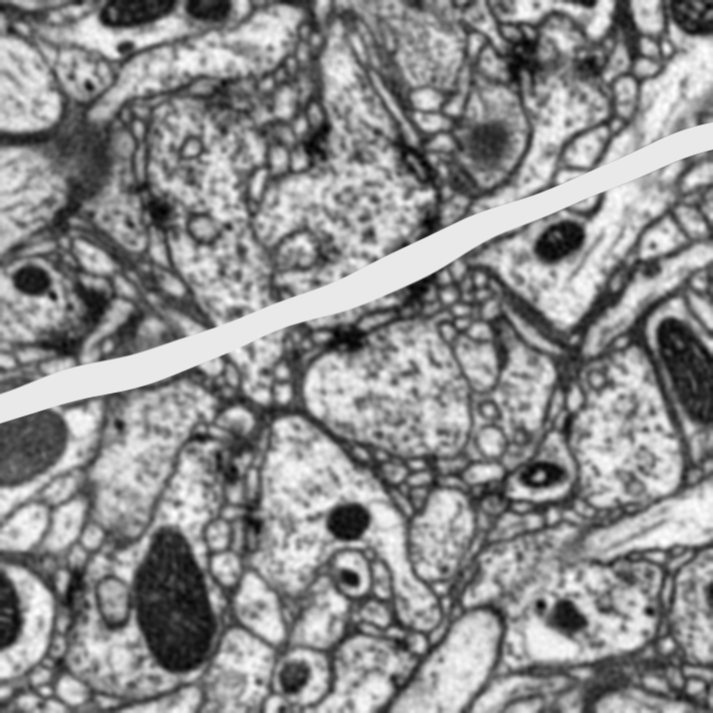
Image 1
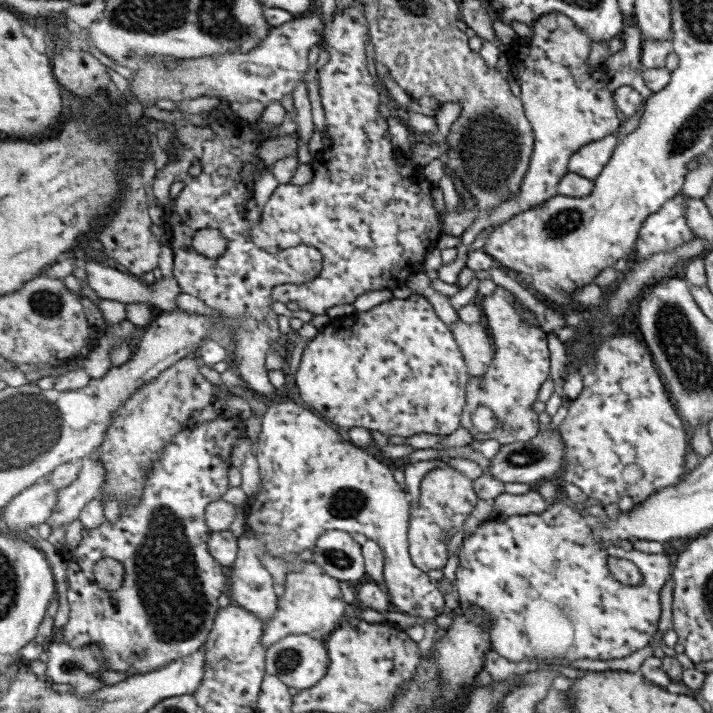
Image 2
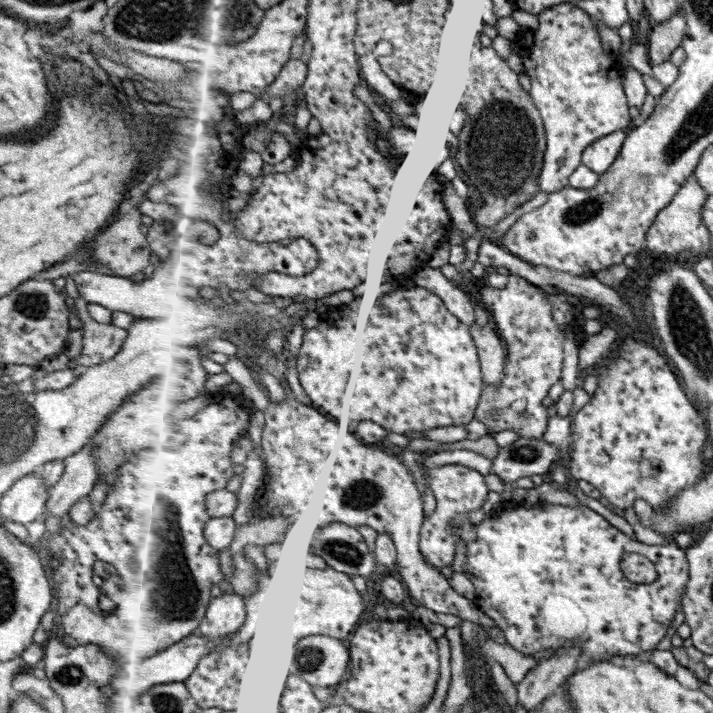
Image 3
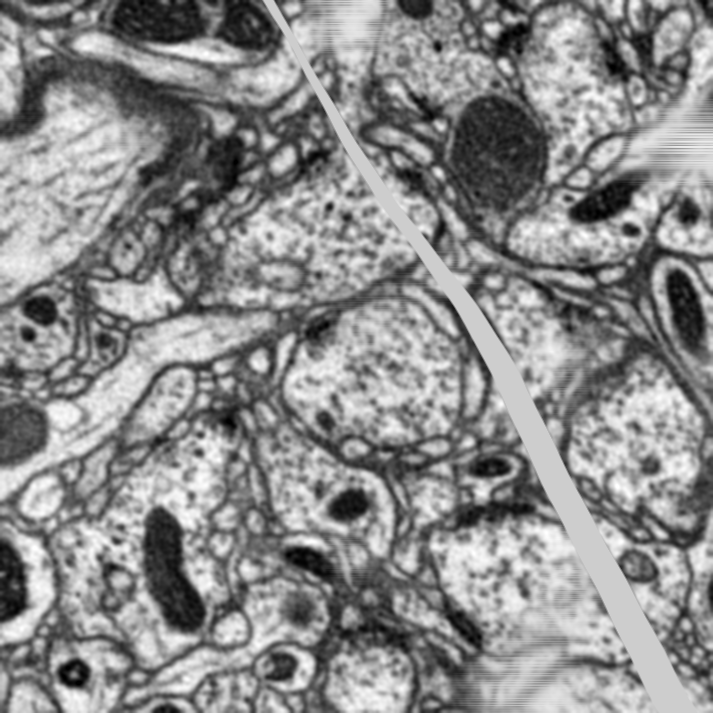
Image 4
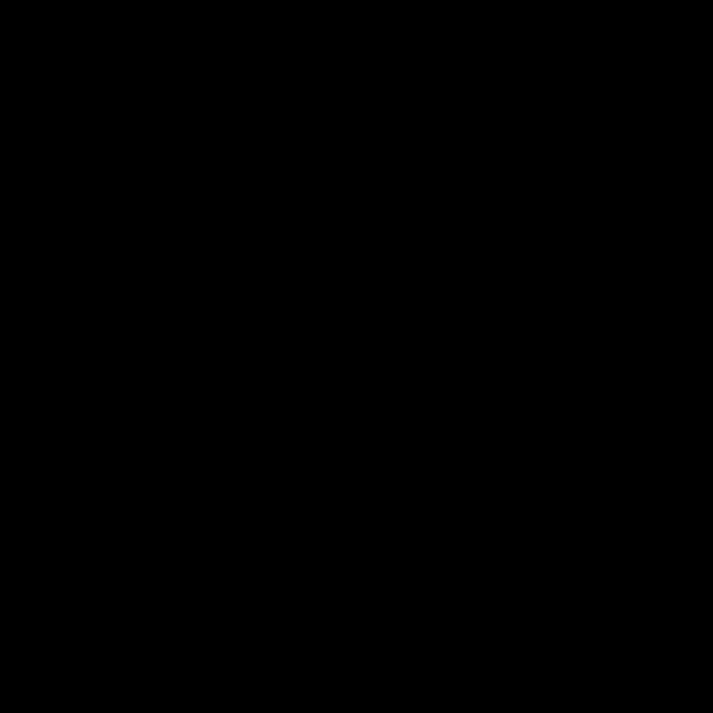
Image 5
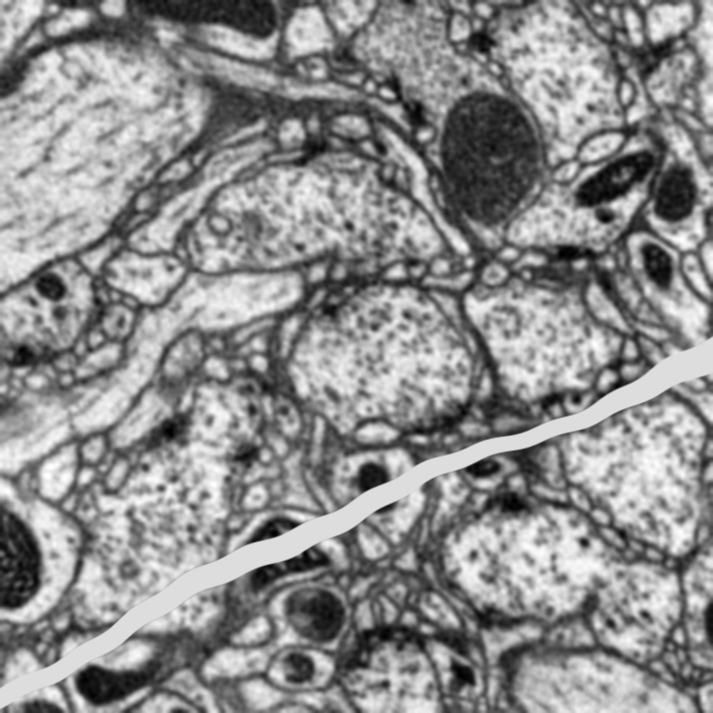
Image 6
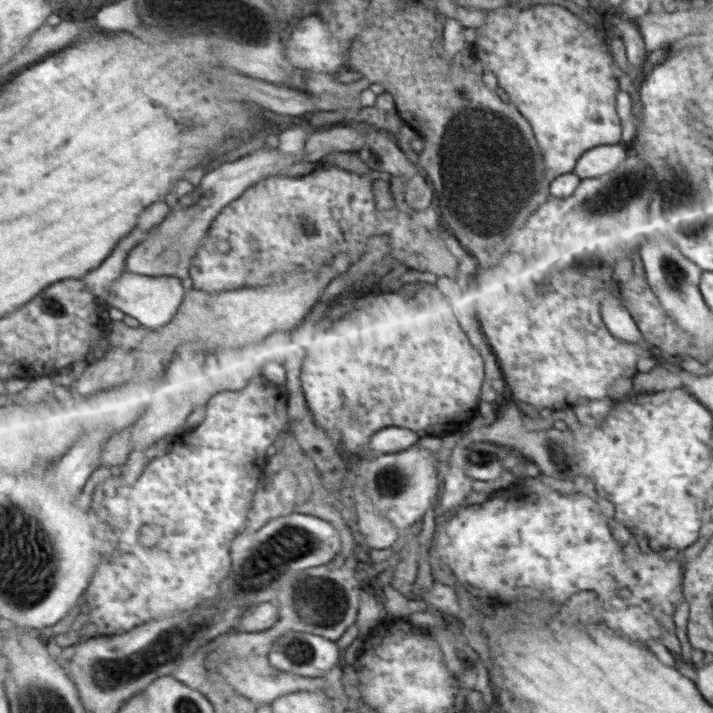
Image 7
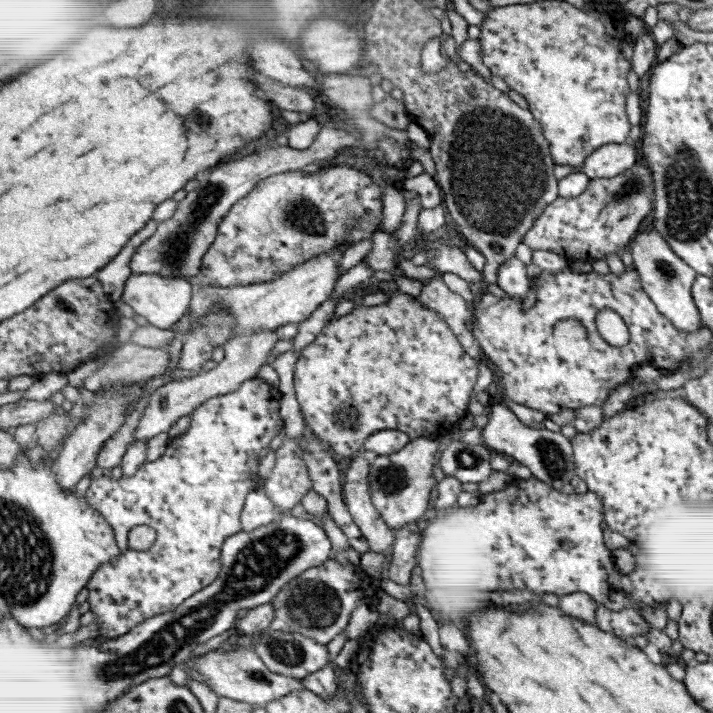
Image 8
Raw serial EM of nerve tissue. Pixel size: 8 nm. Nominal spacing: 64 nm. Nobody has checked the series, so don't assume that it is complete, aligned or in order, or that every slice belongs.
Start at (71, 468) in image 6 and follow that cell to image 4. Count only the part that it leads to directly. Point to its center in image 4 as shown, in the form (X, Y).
(43, 498)

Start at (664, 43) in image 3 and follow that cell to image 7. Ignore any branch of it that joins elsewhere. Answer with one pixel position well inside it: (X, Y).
(660, 31)

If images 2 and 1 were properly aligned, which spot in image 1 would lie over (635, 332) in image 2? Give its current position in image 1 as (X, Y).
(640, 347)

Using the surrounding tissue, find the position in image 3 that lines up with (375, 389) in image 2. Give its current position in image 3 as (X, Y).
(380, 382)

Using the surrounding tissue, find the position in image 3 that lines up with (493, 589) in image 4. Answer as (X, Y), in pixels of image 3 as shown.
(521, 577)

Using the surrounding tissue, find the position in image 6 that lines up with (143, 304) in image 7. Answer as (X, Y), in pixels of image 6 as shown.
(142, 283)

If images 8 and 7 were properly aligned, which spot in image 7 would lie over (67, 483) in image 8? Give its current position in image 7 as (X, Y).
(75, 480)

